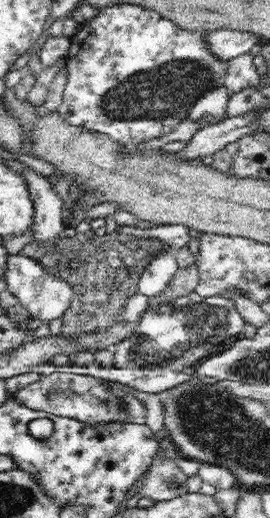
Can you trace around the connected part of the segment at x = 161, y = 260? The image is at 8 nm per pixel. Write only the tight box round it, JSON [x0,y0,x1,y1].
[138,250,179,299]

